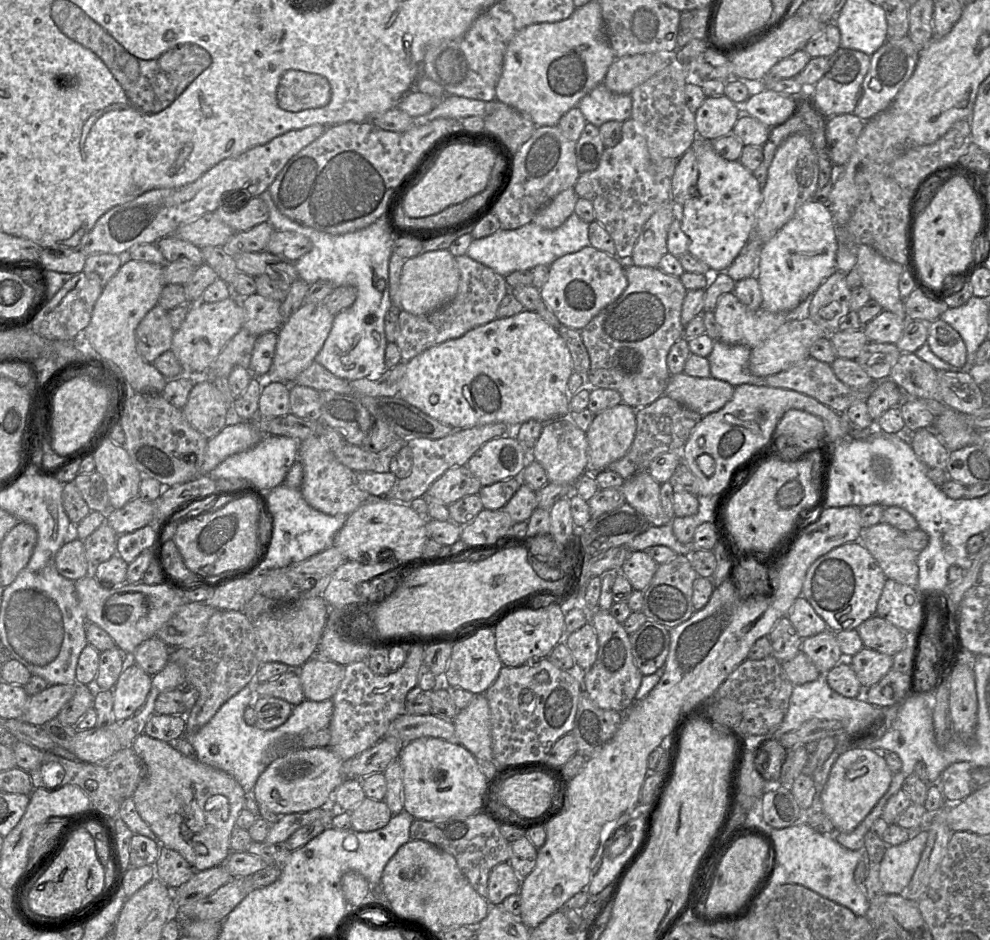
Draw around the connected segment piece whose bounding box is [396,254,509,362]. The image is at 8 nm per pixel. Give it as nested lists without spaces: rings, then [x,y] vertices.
[[[466,254],[455,257],[455,260],[460,272],[460,282],[457,294],[451,302],[424,315],[400,311],[396,344],[400,350],[402,362],[408,362],[432,346],[459,338],[468,331],[497,318],[499,305],[509,293],[505,277]]]

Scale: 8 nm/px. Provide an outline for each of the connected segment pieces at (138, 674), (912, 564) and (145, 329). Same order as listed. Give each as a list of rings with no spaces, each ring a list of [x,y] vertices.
[[[134,662],[127,663],[112,689],[115,722],[122,722],[134,714],[145,702],[151,683],[151,675]]]
[[[880,522],[864,529],[859,541],[875,558],[886,579],[917,586],[919,552],[908,548],[905,532]]]
[[[156,305],[141,320],[135,331],[136,348],[141,357],[152,363],[171,350],[174,330],[168,312]]]

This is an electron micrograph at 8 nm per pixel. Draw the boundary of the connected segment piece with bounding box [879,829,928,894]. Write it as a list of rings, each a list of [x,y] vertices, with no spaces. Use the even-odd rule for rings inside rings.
[[[918,829],[908,841],[887,847],[879,870],[884,893],[900,894],[907,887],[919,863],[927,837],[926,829]]]

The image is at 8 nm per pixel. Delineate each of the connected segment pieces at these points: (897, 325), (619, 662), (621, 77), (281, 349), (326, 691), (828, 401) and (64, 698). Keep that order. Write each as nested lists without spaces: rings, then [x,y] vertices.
[[[883,310],[862,329],[869,342],[896,344],[902,336],[907,320],[909,319]]]
[[[596,609],[590,613],[590,623],[598,639],[597,657],[592,667],[580,673],[582,690],[586,690],[592,701],[605,710],[627,711],[635,702],[643,675],[634,662],[629,634],[609,611]]]
[[[674,51],[616,58],[610,65],[603,83],[613,93],[630,94],[635,87],[674,62]]]
[[[303,303],[278,330],[276,352],[267,379],[292,384],[314,362],[328,338],[334,318],[324,303]]]
[[[311,657],[298,671],[306,700],[332,699],[344,677],[345,666],[327,658]]]
[[[808,357],[785,371],[766,377],[765,385],[805,394],[840,414],[845,414],[848,408],[855,403],[867,401],[876,388],[876,383],[871,383],[863,388],[851,388],[836,377],[830,364],[812,357]]]
[[[77,682],[52,685],[30,696],[22,720],[35,726],[44,726],[48,721],[56,718],[64,705],[73,698],[78,685]]]

